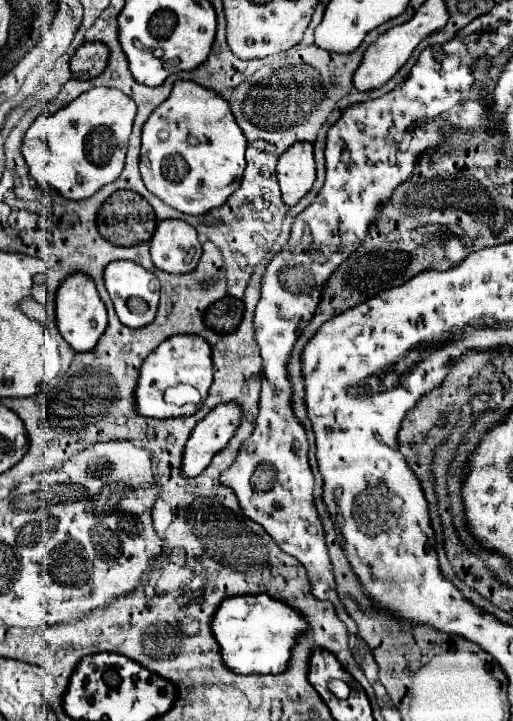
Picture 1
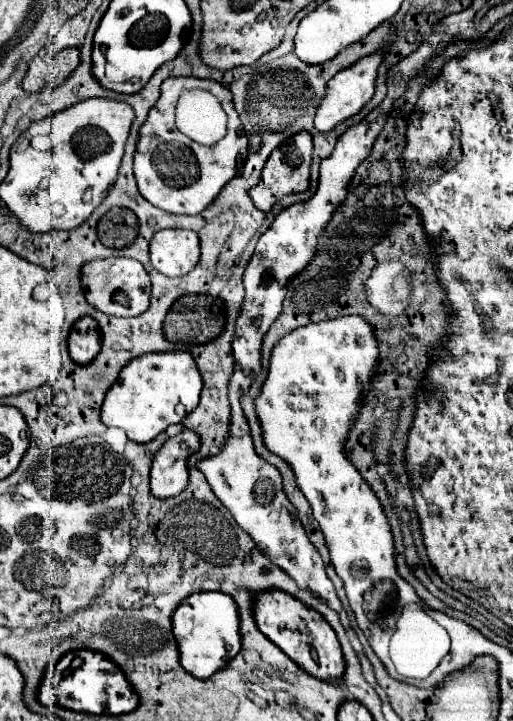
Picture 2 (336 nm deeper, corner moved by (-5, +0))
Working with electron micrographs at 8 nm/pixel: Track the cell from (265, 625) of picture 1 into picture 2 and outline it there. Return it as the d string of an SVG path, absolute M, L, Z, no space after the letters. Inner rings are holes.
M199 592L185 598L173 614L173 634L177 638L181 664L185 664L185 670L197 678L207 680L225 668L227 662L241 652L239 624L239 608L229 594Z

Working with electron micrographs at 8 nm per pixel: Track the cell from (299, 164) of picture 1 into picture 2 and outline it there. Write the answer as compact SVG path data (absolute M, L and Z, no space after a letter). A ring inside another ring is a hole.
M297 132L291 136L289 142L277 146L273 154L269 156L259 186L255 186L249 194L255 202L255 206L263 212L269 212L279 200L283 200L289 194L305 192L309 188L309 166L311 166L311 154L313 154L313 140L309 132Z

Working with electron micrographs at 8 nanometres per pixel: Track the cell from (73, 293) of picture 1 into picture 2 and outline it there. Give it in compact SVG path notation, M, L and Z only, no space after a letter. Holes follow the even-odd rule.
M91 316L79 318L69 332L69 354L77 364L89 364L101 350L99 324Z

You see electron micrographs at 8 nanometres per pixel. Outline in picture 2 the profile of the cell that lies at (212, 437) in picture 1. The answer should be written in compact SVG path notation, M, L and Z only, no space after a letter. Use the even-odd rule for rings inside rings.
M181 430L169 438L153 458L151 492L157 498L177 496L189 484L187 460L201 448L201 436L193 430Z

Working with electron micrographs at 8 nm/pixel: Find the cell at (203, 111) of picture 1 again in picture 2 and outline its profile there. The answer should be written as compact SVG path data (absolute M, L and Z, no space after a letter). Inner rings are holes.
M167 78L161 86L161 96L155 108L149 112L145 124L139 132L137 152L135 152L135 178L143 198L153 206L169 214L201 214L219 196L223 186L239 174L239 158L247 156L247 134L241 126L239 114L233 108L231 92L215 82L201 78ZM185 90L207 90L221 102L227 114L227 134L211 146L189 142L175 126L175 106Z

